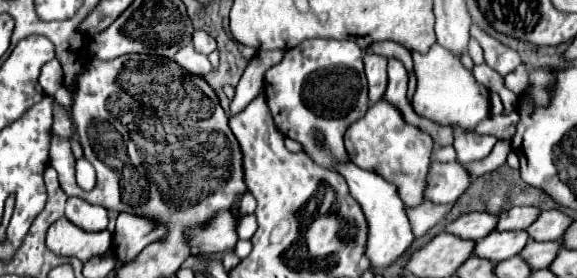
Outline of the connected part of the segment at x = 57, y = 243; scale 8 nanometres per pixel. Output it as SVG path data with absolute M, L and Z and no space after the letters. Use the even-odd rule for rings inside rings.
M59 218L47 230L47 248L57 256L75 256L79 260L89 260L91 256L105 256L113 252L113 236L109 230L89 234L77 230L67 218Z

